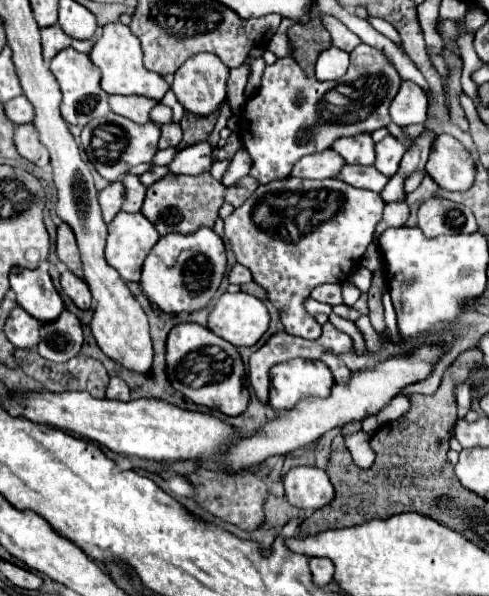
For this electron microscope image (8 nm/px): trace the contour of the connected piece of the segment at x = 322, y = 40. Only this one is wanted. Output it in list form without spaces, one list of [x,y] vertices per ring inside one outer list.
[[[311,18],[307,24],[293,24],[287,28],[287,38],[303,72],[307,72],[307,76],[315,74],[319,54],[331,46],[331,36],[323,24],[317,18]]]

